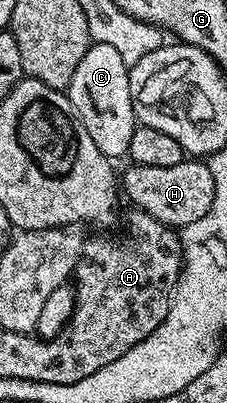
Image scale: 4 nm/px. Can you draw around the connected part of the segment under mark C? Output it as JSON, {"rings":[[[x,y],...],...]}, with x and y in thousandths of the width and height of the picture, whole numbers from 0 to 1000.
{"rings":[[[401,104],[352,161],[335,161],[335,181],[317,181],[300,233],[308,258],[326,263],[326,278],[352,290],[370,320],[388,320],[388,340],[405,340],[405,350],[423,350],[423,370],[441,370],[441,380],[458,380],[467,392],[489,400],[520,400],[533,385],[542,392],[568,377],[581,330],[599,313],[581,231],[573,228],[573,171],[546,151],[546,141],[529,141],[529,132],[511,132],[511,122],[493,122],[493,112]]]}

